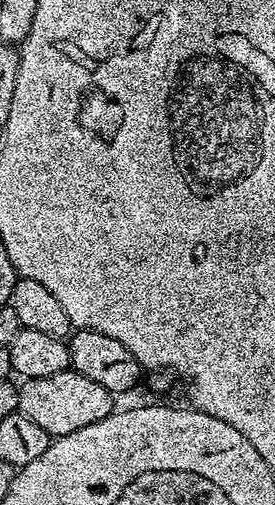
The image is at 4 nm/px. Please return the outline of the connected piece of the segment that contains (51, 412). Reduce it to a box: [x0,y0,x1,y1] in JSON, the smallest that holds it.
[18,370,114,438]

